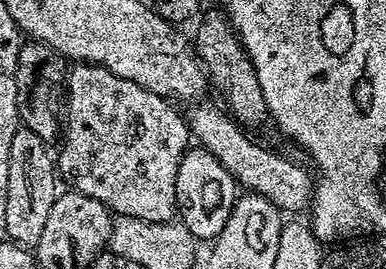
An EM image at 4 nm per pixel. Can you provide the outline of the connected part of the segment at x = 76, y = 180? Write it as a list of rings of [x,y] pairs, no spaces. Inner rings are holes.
[[[75,63],[70,66],[71,74],[67,77],[67,121],[61,125],[61,140],[58,142],[59,153],[57,149],[57,173],[60,178],[63,177],[68,181],[70,188],[77,193],[89,195],[89,199],[97,199],[97,203],[101,203],[112,214],[119,217],[132,217],[133,219],[141,219],[148,221],[154,225],[161,225],[170,222],[176,216],[175,207],[175,180],[177,179],[177,167],[181,167],[181,159],[183,154],[189,148],[189,130],[184,114],[178,113],[174,109],[172,102],[166,97],[157,95],[153,91],[149,91],[145,87],[141,87],[137,83],[129,83],[129,79],[121,79],[117,75],[113,75],[105,67],[100,65],[89,65],[86,63]]]

